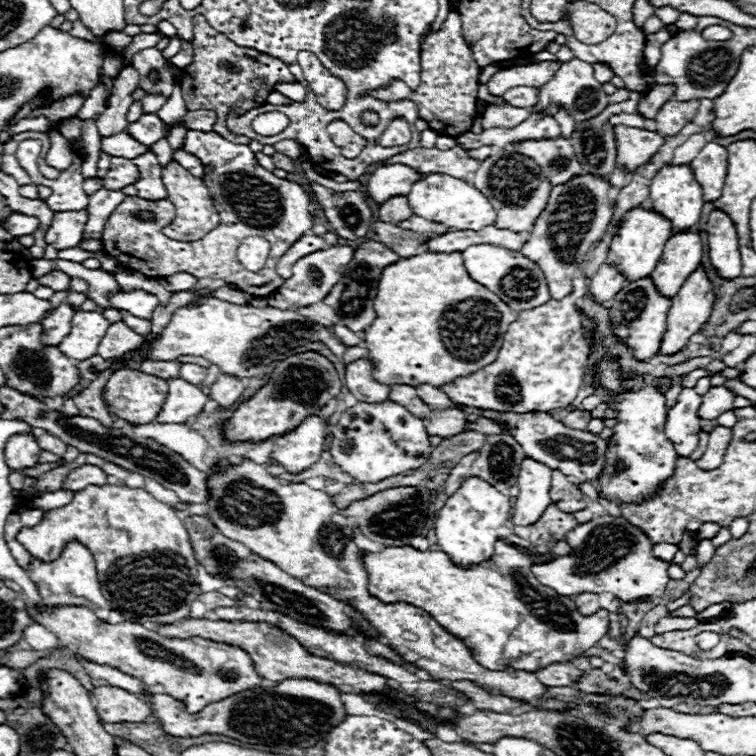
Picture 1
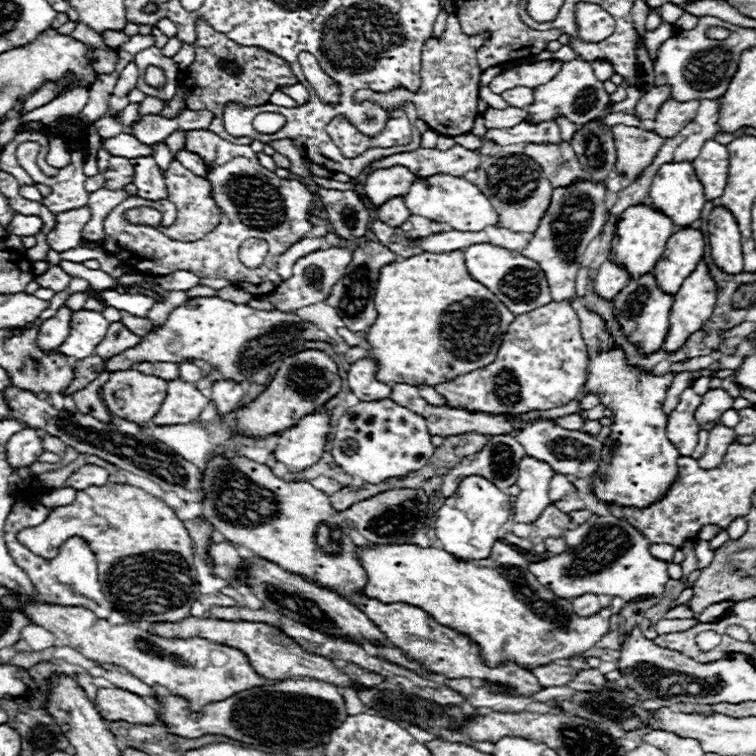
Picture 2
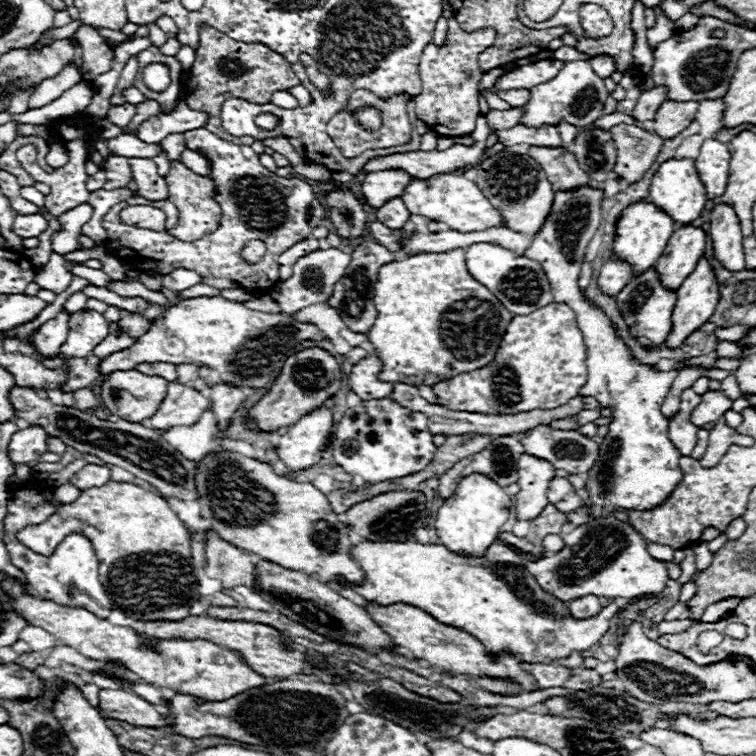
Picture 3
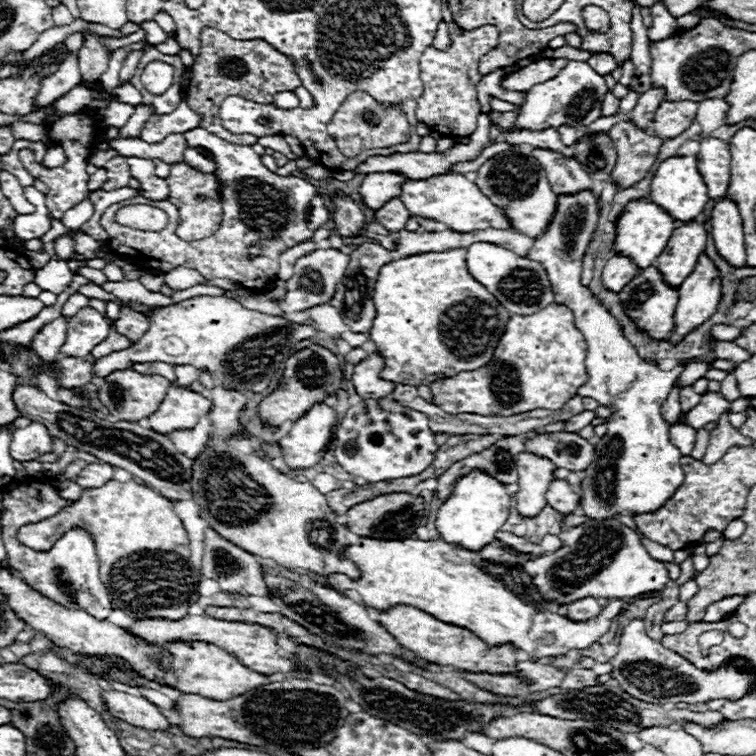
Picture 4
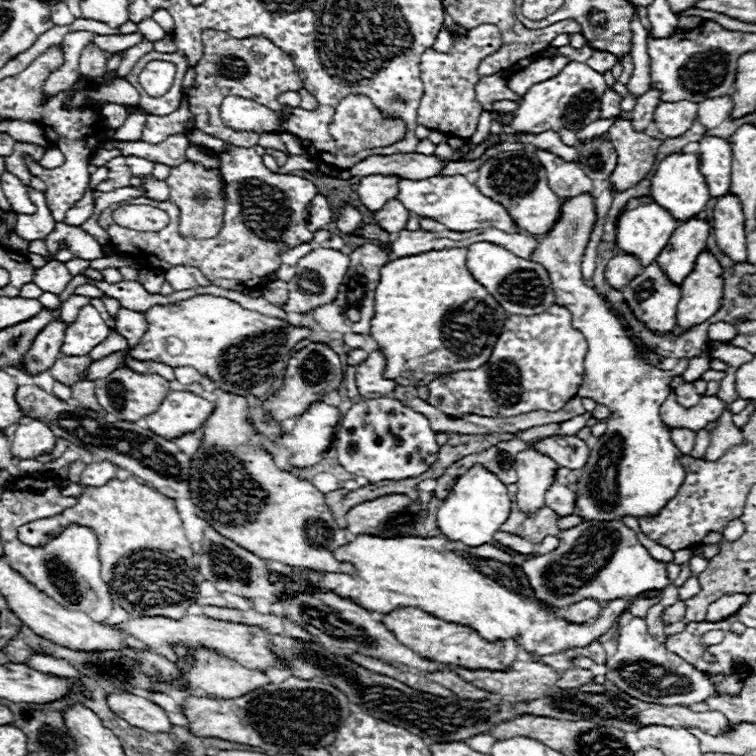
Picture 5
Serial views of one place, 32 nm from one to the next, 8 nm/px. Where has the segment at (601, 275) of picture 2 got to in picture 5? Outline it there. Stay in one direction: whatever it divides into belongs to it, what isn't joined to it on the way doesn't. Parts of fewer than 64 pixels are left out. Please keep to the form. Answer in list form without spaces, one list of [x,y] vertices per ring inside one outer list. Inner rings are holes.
[[[620,254],[620,256],[614,256],[614,258],[608,262],[606,272],[604,272],[604,278],[606,278],[606,282],[608,282],[614,290],[620,290],[620,288],[624,288],[638,272],[640,272],[640,264],[638,264],[634,258],[628,258],[628,254]]]

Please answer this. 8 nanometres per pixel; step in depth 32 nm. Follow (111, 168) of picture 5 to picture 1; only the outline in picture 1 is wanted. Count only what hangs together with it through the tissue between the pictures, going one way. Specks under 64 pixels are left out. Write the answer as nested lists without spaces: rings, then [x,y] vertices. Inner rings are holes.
[[[111,157],[110,170],[104,178],[104,188],[108,190],[122,190],[128,184],[134,184],[138,180],[138,168],[132,164],[132,160],[126,158]]]

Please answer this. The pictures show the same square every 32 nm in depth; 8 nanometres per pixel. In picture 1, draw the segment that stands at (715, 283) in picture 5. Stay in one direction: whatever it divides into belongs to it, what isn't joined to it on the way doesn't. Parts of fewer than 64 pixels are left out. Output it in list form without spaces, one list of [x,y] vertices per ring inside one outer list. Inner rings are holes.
[[[698,266],[698,270],[688,276],[688,280],[680,288],[680,292],[672,298],[672,304],[668,308],[668,318],[666,318],[666,332],[664,332],[662,342],[660,342],[660,354],[668,356],[668,354],[680,352],[684,348],[684,344],[690,340],[690,336],[696,334],[702,328],[702,324],[708,320],[708,316],[712,312],[712,306],[714,306],[712,284],[706,278],[704,268]]]

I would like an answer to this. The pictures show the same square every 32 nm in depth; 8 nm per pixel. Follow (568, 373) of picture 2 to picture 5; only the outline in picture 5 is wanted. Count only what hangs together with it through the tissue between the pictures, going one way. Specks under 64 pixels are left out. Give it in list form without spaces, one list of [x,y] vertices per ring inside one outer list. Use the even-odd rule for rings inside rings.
[[[552,304],[542,314],[510,316],[496,342],[492,358],[476,370],[460,370],[428,384],[432,406],[446,414],[526,414],[528,410],[562,410],[584,380],[586,342],[572,326],[572,314]]]

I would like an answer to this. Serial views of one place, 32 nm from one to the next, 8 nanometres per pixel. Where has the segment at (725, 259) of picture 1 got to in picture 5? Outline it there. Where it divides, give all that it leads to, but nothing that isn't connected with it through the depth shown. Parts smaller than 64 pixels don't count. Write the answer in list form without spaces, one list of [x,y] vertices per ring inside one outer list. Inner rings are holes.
[[[722,196],[712,212],[712,232],[716,244],[734,262],[746,262],[746,232],[744,214],[736,196]]]

